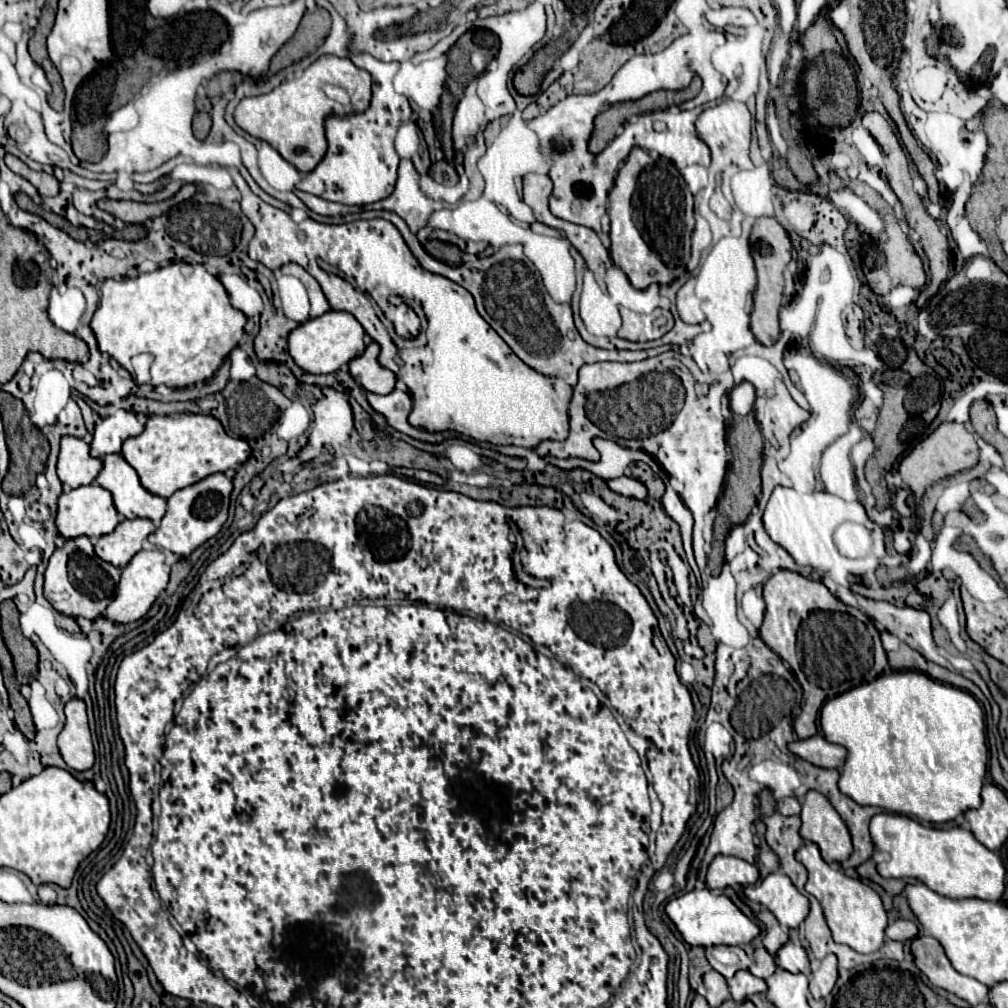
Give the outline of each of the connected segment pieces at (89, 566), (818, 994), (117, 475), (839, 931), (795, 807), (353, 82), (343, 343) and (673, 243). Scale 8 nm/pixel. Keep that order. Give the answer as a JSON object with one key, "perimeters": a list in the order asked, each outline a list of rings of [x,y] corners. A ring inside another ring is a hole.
{"perimeters":[[[[88,537],[68,539],[66,545],[62,549],[56,549],[54,555],[50,557],[46,569],[46,581],[44,581],[44,597],[62,615],[96,619],[104,613],[104,609],[108,607],[108,603],[114,599],[116,593],[116,583],[110,571],[118,571],[118,569],[96,557]]],[[[826,955],[820,961],[818,971],[809,978],[809,989],[815,999],[824,999],[832,991],[838,979],[838,959],[834,955]]],[[[122,455],[104,457],[104,469],[96,477],[98,485],[112,493],[116,511],[124,519],[150,519],[154,525],[166,513],[166,499],[150,495],[138,481],[136,471]]],[[[806,841],[796,851],[796,859],[808,871],[806,891],[820,901],[834,941],[844,943],[844,945],[852,947],[854,951],[858,951],[858,953],[878,951],[884,943],[884,929],[886,929],[886,923],[888,923],[888,917],[886,917],[886,911],[882,907],[880,895],[874,889],[870,889],[868,885],[864,885],[862,881],[846,877],[844,873],[830,869],[828,863],[820,857],[820,851],[818,851],[816,843]]],[[[784,797],[778,801],[778,813],[782,815],[800,815],[800,803],[796,797]]],[[[322,55],[298,79],[284,81],[266,95],[242,99],[234,111],[234,121],[248,135],[270,143],[298,171],[308,173],[322,161],[326,153],[326,137],[324,137],[326,117],[364,113],[370,105],[370,99],[372,99],[372,81],[368,71],[358,69],[348,59],[340,59],[336,55]],[[326,85],[336,85],[346,89],[350,95],[350,105],[342,105],[330,99],[324,93]]],[[[326,311],[320,317],[308,319],[306,323],[300,323],[292,333],[288,335],[288,351],[296,365],[304,369],[306,373],[334,373],[344,363],[348,363],[354,357],[360,357],[364,353],[364,329],[362,325],[346,311]]],[[[634,147],[618,171],[616,183],[610,191],[610,257],[614,265],[624,271],[630,283],[636,289],[646,289],[652,283],[672,283],[686,271],[686,263],[690,261],[690,235],[694,231],[694,213],[692,213],[692,193],[688,191],[686,181],[672,165],[672,161],[664,157],[650,157],[640,147]]]]}

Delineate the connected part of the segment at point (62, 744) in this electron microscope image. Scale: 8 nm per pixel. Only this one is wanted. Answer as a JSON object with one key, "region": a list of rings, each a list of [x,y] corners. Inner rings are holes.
{"region":[[[72,699],[64,707],[66,725],[58,737],[58,749],[66,765],[74,771],[86,771],[94,765],[94,747],[82,699]]]}

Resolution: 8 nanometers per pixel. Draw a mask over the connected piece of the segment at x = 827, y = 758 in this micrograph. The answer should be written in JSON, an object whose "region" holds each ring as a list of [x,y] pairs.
{"region":[[[820,733],[814,737],[808,737],[808,739],[794,741],[788,745],[788,749],[794,755],[810,761],[812,765],[824,767],[824,769],[838,769],[846,761],[846,749],[842,745],[834,745],[834,743],[826,741]]]}

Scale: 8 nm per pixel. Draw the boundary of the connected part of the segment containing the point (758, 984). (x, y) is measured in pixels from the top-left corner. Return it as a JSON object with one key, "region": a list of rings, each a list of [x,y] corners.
{"region":[[[736,971],[736,975],[728,981],[730,993],[734,1001],[744,1001],[754,993],[762,993],[766,991],[766,983],[758,977],[754,977],[750,971]]]}

